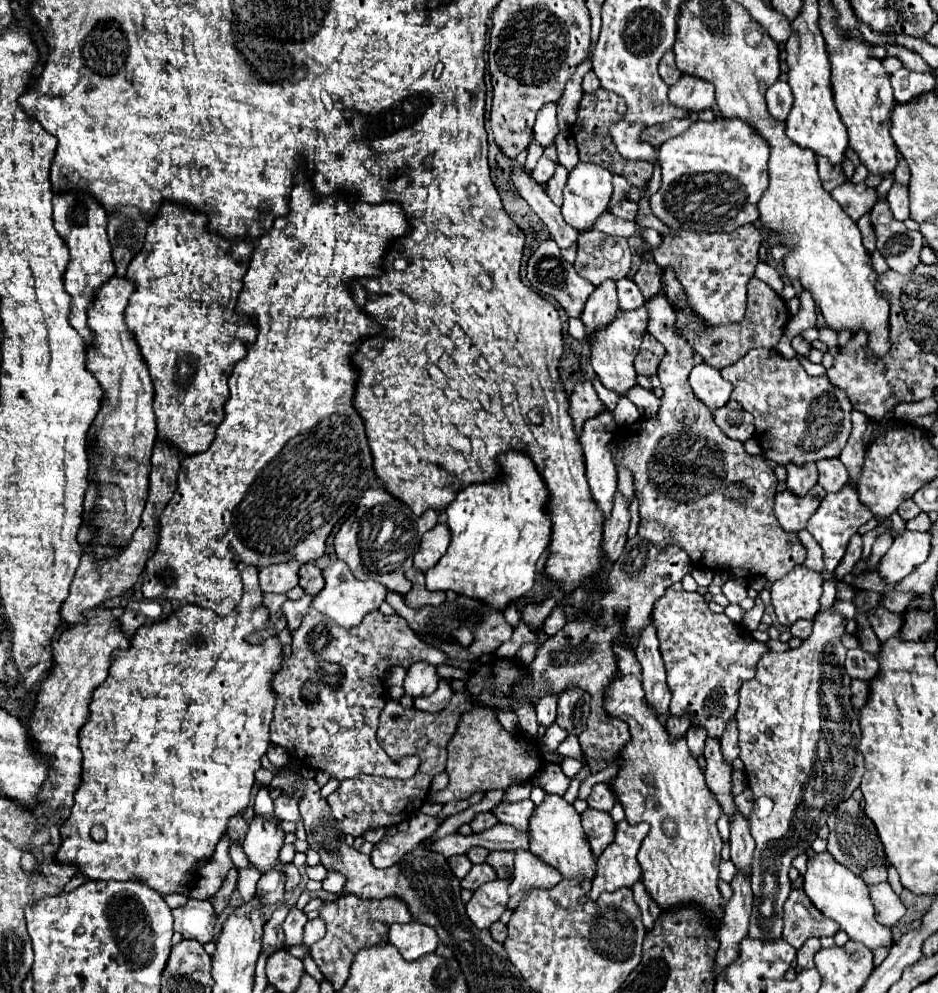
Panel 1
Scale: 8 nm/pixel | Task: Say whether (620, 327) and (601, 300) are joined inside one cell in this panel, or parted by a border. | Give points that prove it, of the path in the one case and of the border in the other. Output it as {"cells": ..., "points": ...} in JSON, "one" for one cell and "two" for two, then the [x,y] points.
{"cells":"two","points":[[588,341],[594,335],[596,335],[597,332],[600,332],[602,329],[605,329],[617,317],[617,313],[620,309]]}

